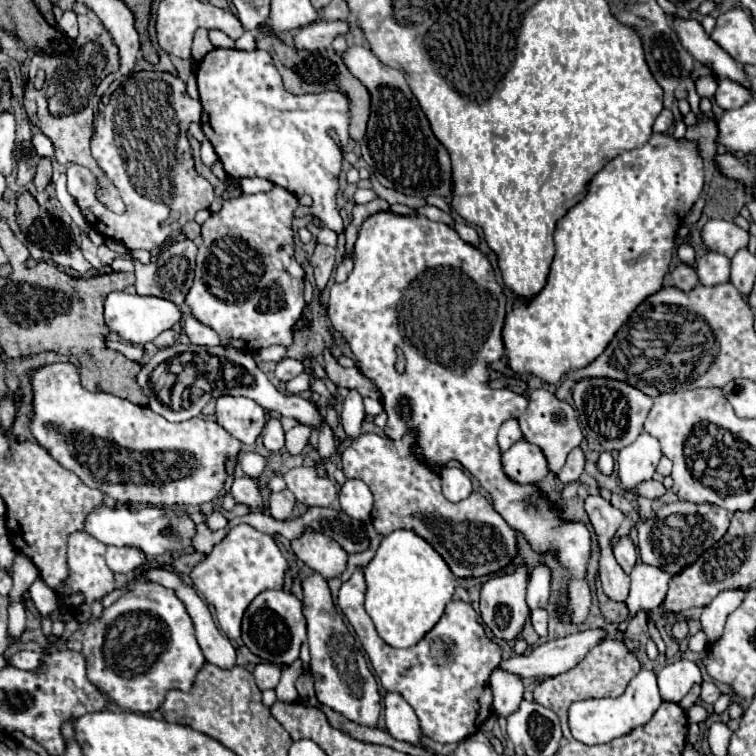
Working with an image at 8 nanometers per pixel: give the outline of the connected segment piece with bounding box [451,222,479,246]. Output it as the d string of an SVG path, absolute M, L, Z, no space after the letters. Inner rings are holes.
M453 222L451 224L451 228L465 240L465 242L469 242L471 246L477 246L479 244L479 236L477 236L477 232L469 226L469 224L459 224L459 222Z

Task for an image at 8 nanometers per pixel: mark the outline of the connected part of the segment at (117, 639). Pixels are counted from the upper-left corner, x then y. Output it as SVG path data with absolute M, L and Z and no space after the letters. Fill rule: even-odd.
M137 582L133 590L105 608L101 618L91 622L85 630L83 656L87 660L89 680L119 708L137 714L155 712L169 690L189 692L197 672L205 666L205 656L197 644L193 620L187 614L185 604L171 588L165 588L157 582Z

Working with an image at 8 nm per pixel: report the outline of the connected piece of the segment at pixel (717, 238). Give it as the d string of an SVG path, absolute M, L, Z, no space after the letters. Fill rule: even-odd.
M709 220L703 226L701 236L709 250L721 252L727 258L731 258L739 248L745 248L749 240L749 234L745 230L727 220Z

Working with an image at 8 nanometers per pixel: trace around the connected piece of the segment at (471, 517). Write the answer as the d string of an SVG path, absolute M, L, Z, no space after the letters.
M349 390L343 402L341 424L351 444L343 450L341 464L347 478L363 480L373 492L373 528L381 536L399 528L413 530L441 554L457 578L481 578L503 570L517 556L517 532L505 524L505 520L493 510L491 502L479 492L471 492L461 502L449 502L441 494L439 472L413 454L417 432L411 430L397 442L391 442L385 436L379 440L375 434L359 432L363 412L361 394Z

